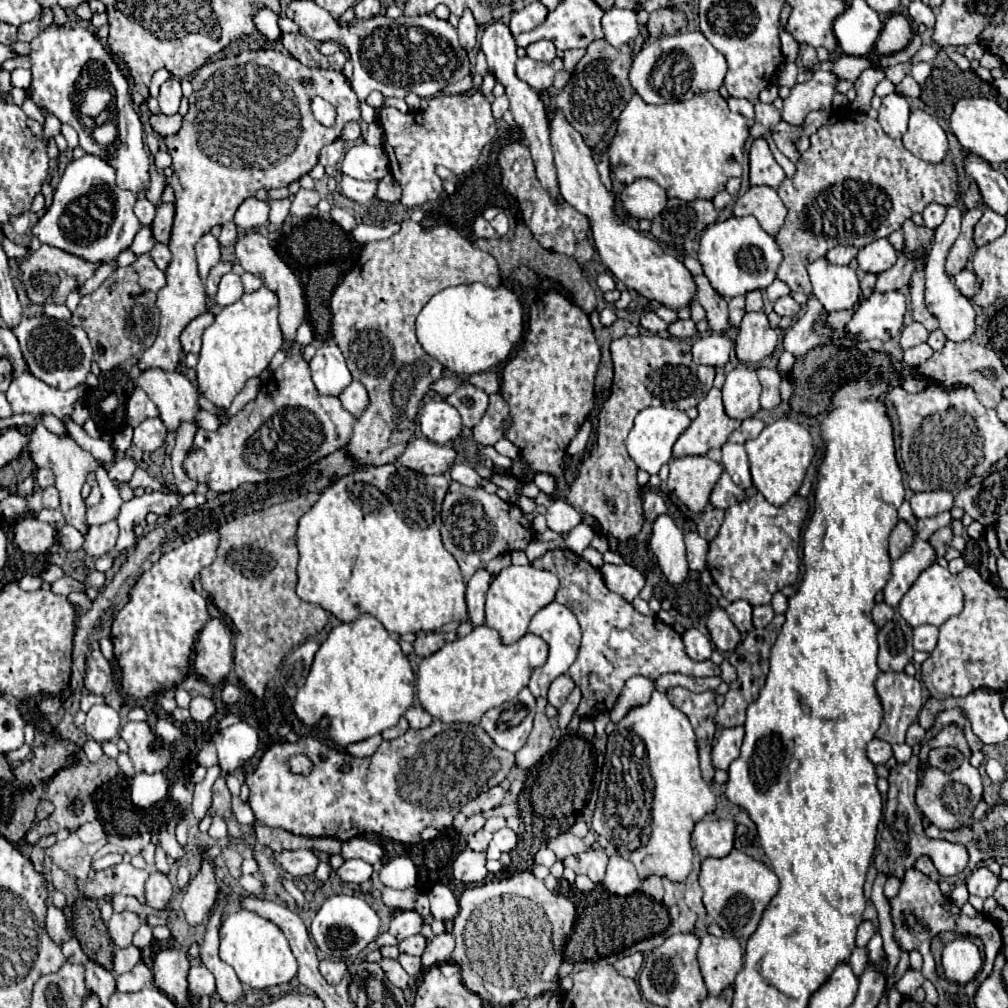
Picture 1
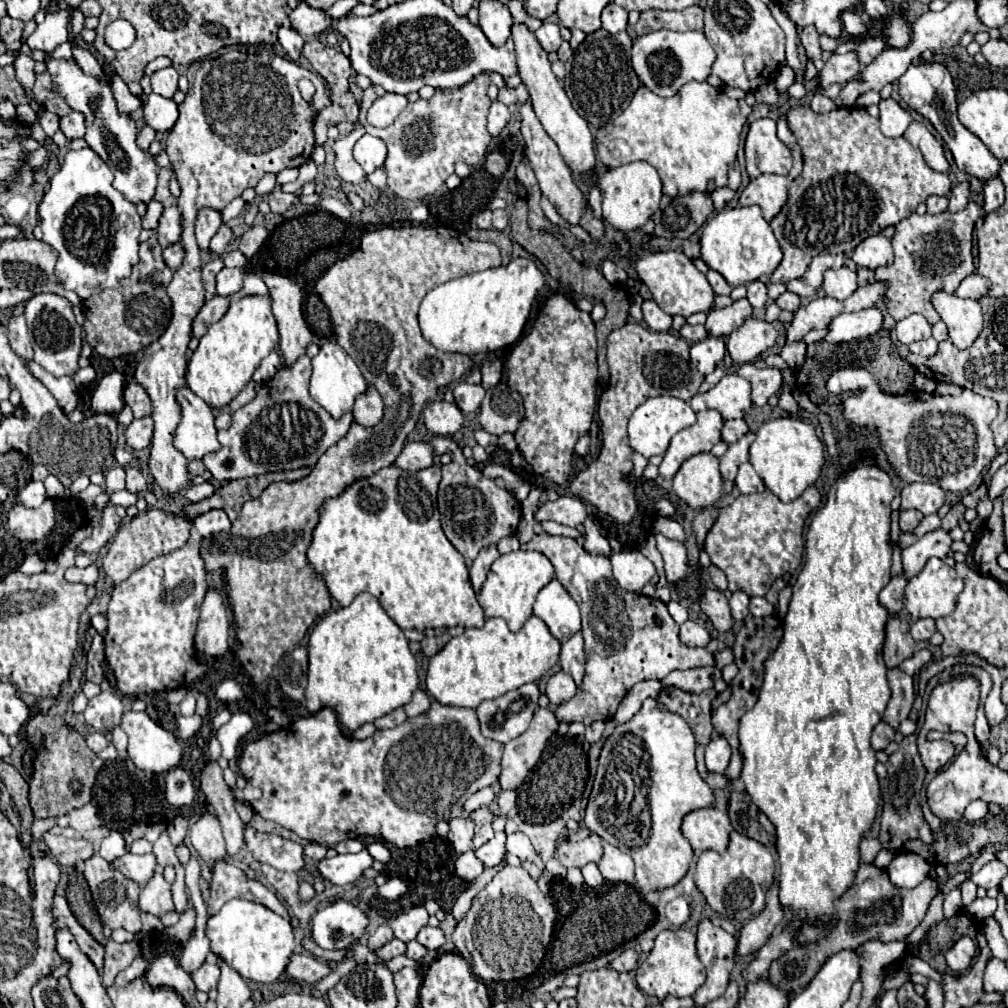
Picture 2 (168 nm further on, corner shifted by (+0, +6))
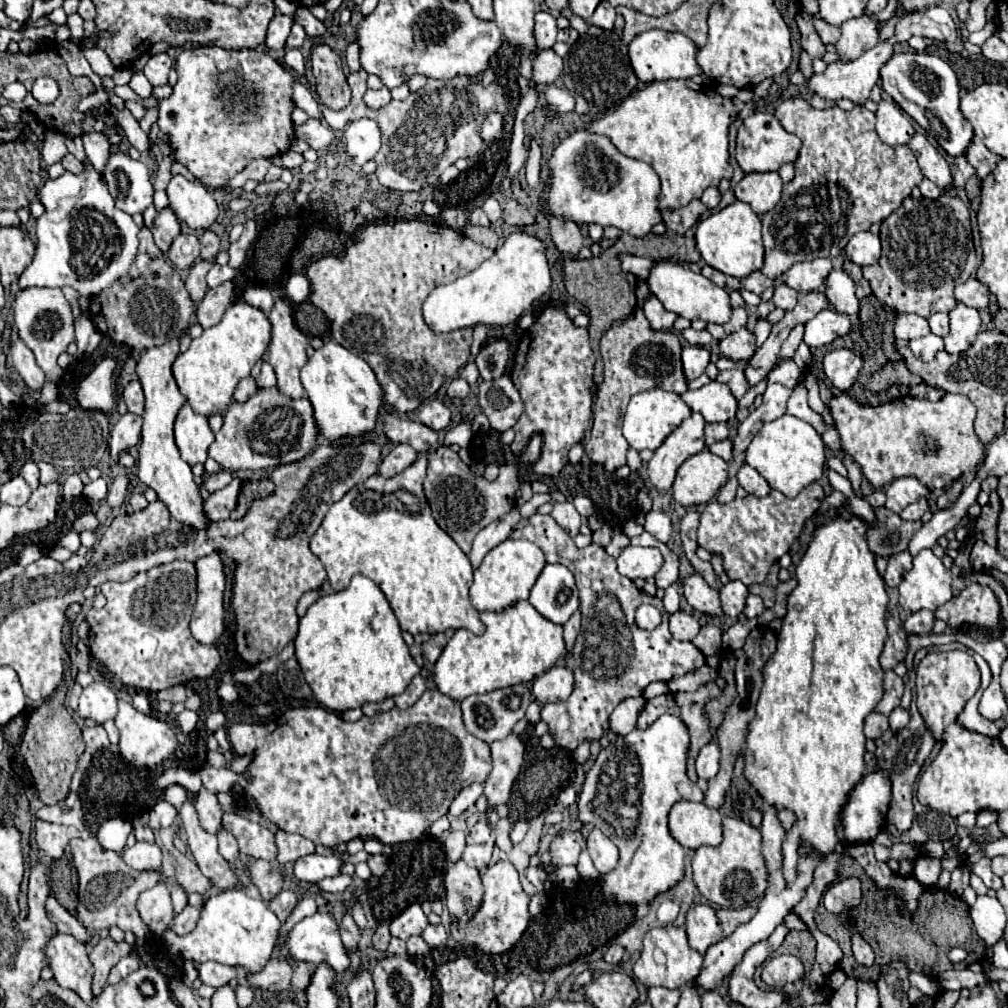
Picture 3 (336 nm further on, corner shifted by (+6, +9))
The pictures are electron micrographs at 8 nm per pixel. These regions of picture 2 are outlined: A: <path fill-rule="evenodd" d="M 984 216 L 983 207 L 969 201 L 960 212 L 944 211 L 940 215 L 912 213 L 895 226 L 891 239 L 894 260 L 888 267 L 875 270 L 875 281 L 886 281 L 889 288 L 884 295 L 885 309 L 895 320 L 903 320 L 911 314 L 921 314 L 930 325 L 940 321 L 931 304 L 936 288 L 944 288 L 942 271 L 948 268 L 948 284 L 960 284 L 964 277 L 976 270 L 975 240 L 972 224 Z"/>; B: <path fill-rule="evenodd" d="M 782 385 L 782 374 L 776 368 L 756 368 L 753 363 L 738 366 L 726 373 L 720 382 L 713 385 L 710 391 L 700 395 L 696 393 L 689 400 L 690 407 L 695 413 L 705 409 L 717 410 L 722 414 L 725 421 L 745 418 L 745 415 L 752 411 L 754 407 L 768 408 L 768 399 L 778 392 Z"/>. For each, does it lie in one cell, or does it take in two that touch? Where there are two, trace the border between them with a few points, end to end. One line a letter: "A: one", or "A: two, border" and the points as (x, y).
A: one
B: two, border (736, 370), (737, 373), (749, 382), (751, 401), (754, 406)

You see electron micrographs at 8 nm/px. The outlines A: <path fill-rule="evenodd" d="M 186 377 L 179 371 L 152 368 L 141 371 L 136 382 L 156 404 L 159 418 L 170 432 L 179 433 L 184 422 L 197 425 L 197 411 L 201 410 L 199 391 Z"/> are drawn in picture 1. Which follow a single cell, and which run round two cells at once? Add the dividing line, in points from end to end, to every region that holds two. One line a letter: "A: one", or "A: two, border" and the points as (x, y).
A: one

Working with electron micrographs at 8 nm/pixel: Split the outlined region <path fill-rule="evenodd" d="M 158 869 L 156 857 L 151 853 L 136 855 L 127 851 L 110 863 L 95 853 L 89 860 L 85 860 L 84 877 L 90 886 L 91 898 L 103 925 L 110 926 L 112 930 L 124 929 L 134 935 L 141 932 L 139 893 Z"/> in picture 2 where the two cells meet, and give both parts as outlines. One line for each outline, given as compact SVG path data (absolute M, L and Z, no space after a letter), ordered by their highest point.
M130 851L116 860L111 860L109 867L112 871L121 872L125 878L138 884L140 889L144 888L148 880L152 878L154 871L159 869L154 854L136 855Z
M95 853L89 860L85 860L84 877L90 886L91 898L95 904L103 925L112 928L124 929L133 933L141 932L141 908L139 908L139 893L141 892L138 884L128 880L121 872L112 871L104 858L99 853Z

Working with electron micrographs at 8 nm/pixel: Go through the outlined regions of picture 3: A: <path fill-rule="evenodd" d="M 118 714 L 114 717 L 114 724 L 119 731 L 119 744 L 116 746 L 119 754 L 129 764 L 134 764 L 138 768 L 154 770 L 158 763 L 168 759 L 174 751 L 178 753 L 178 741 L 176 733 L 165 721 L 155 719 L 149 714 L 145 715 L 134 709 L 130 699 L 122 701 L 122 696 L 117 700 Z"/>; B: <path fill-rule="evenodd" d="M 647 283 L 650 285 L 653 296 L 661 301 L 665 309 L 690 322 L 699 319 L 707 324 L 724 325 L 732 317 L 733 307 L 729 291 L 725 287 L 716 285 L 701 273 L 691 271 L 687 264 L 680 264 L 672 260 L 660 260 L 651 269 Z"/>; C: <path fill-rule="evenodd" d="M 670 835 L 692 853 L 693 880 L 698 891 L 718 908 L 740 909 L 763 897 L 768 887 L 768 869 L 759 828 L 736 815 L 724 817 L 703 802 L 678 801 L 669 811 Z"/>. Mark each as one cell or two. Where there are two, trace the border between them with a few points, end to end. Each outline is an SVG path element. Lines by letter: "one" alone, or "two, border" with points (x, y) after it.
A: one
B: one
C: two, border (723, 816), (721, 841), (714, 845), (698, 846), (693, 852)

